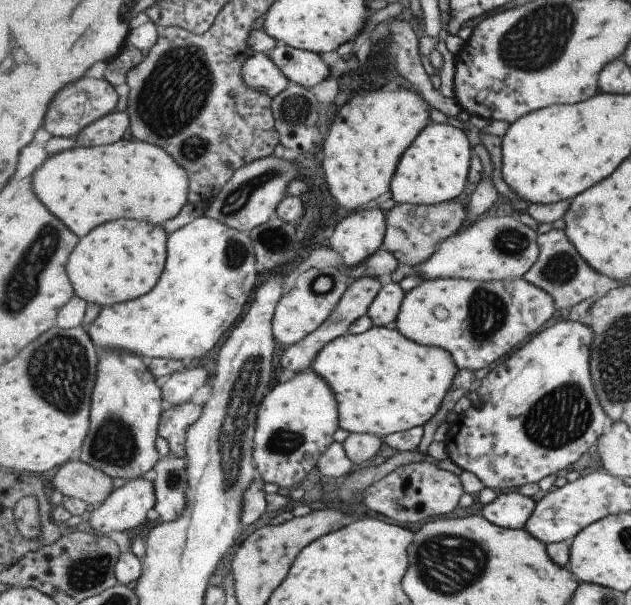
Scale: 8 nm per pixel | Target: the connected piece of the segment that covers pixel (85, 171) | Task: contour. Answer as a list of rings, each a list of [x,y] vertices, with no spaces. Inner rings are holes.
[[[122,139],[100,147],[78,147],[52,155],[34,173],[34,191],[40,201],[80,238],[86,237],[98,225],[121,218],[133,218],[162,226],[176,217],[189,203],[189,174],[161,147],[138,139]]]

